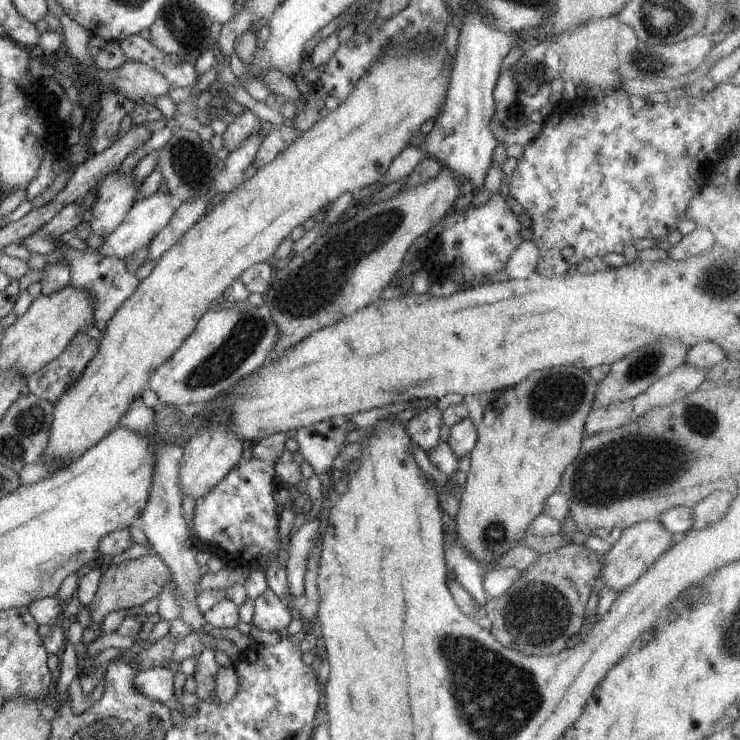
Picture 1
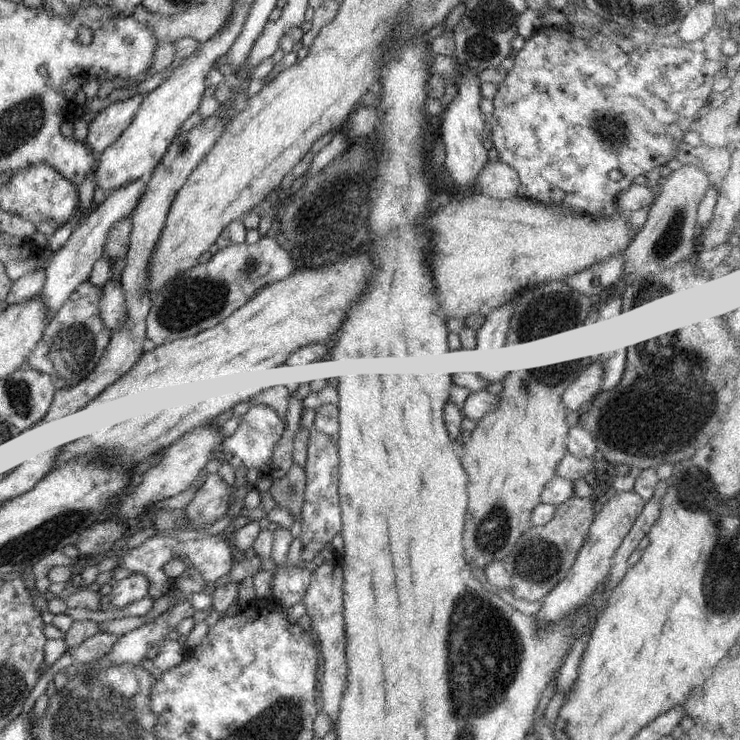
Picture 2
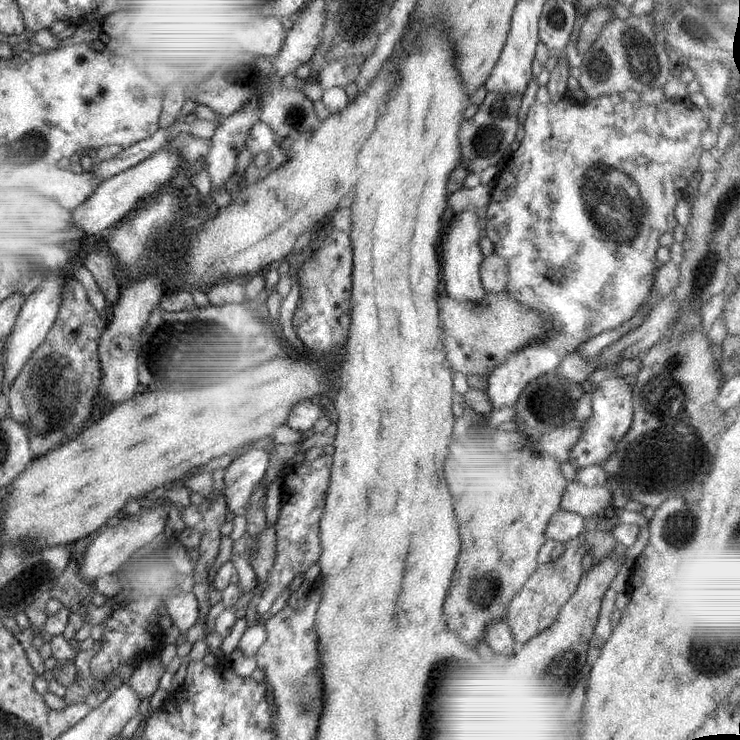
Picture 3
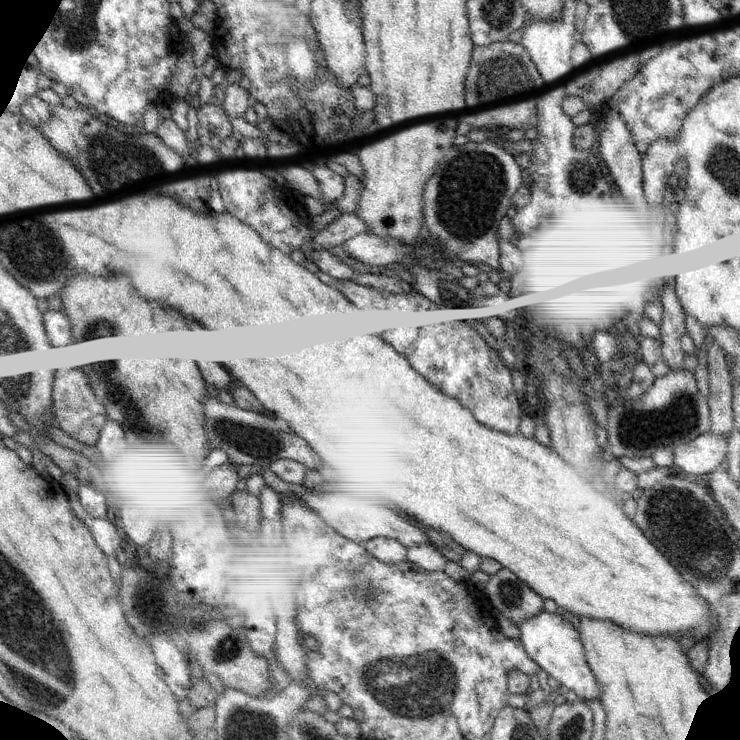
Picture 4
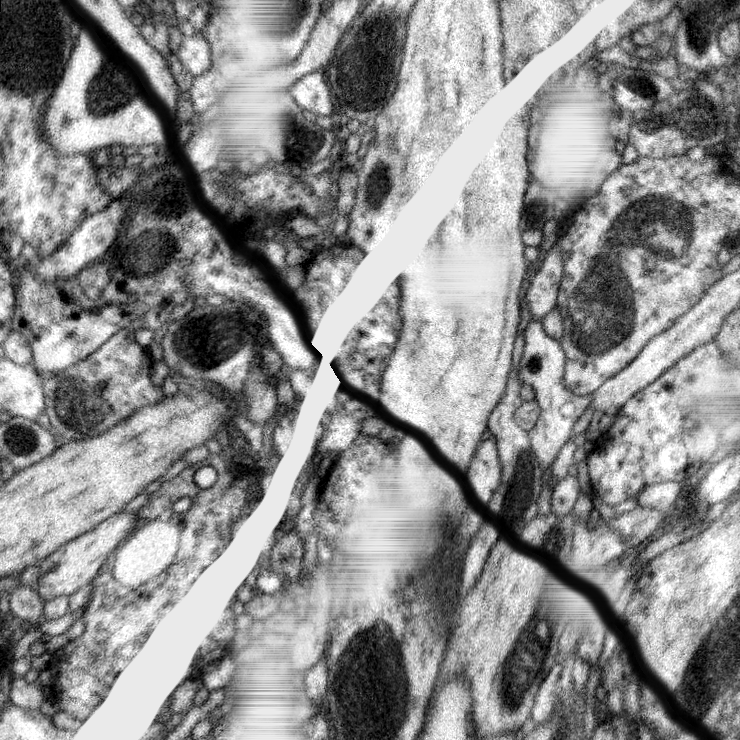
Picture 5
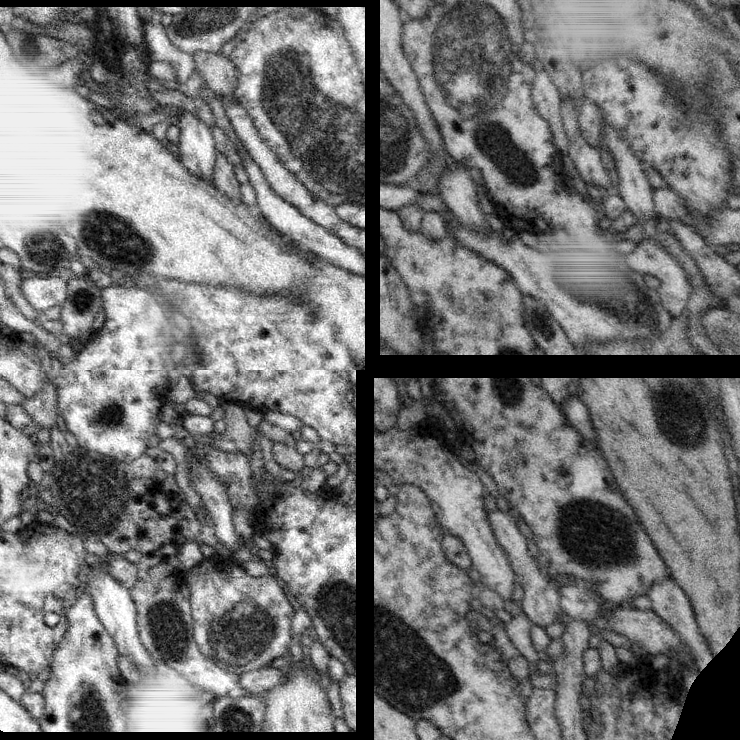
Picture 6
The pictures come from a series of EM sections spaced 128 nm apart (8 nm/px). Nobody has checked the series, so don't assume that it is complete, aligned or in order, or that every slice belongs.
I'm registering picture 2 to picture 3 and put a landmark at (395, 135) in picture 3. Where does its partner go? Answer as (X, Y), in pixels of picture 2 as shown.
(384, 46)

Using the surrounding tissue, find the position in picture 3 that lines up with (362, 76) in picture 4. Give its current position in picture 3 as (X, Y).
(109, 523)

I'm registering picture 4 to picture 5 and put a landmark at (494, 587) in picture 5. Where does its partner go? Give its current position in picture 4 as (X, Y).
(153, 314)

